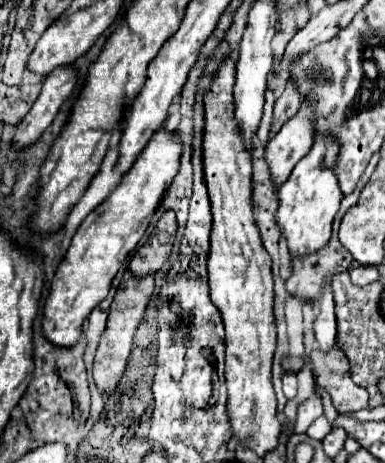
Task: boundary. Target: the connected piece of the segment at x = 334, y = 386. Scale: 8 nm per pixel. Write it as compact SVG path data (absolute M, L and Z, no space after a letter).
M334 345L330 351L312 349L310 357L306 357L306 355L302 355L302 357L286 355L282 359L282 369L284 369L284 373L298 373L306 363L310 363L310 367L312 367L314 383L330 395L332 405L338 409L338 413L350 413L350 411L360 411L360 409L368 407L368 391L362 389L362 387L358 387L350 379L350 363L344 359L344 351L338 345Z

